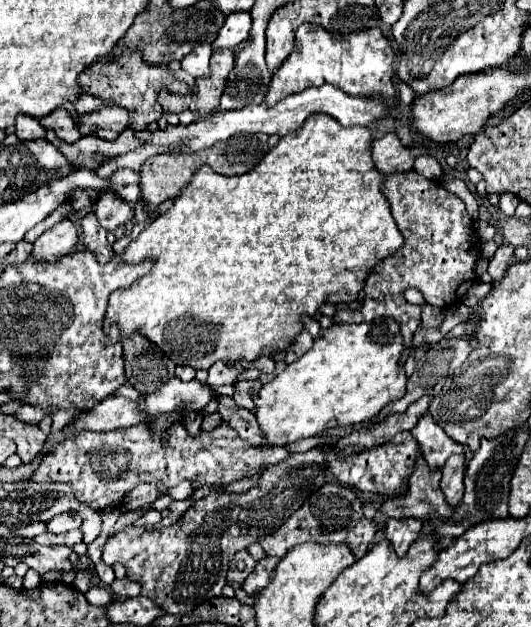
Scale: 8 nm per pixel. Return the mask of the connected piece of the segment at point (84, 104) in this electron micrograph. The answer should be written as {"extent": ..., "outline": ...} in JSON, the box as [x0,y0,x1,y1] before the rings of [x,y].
{"extent":[75,95,103,117],"outline":[[[89,95],[81,97],[81,99],[75,103],[77,117],[81,117],[81,115],[87,115],[87,113],[91,113],[91,111],[95,111],[95,109],[101,109],[101,107],[103,107],[103,105],[101,105],[101,101],[97,101],[95,97],[89,97]]]}

